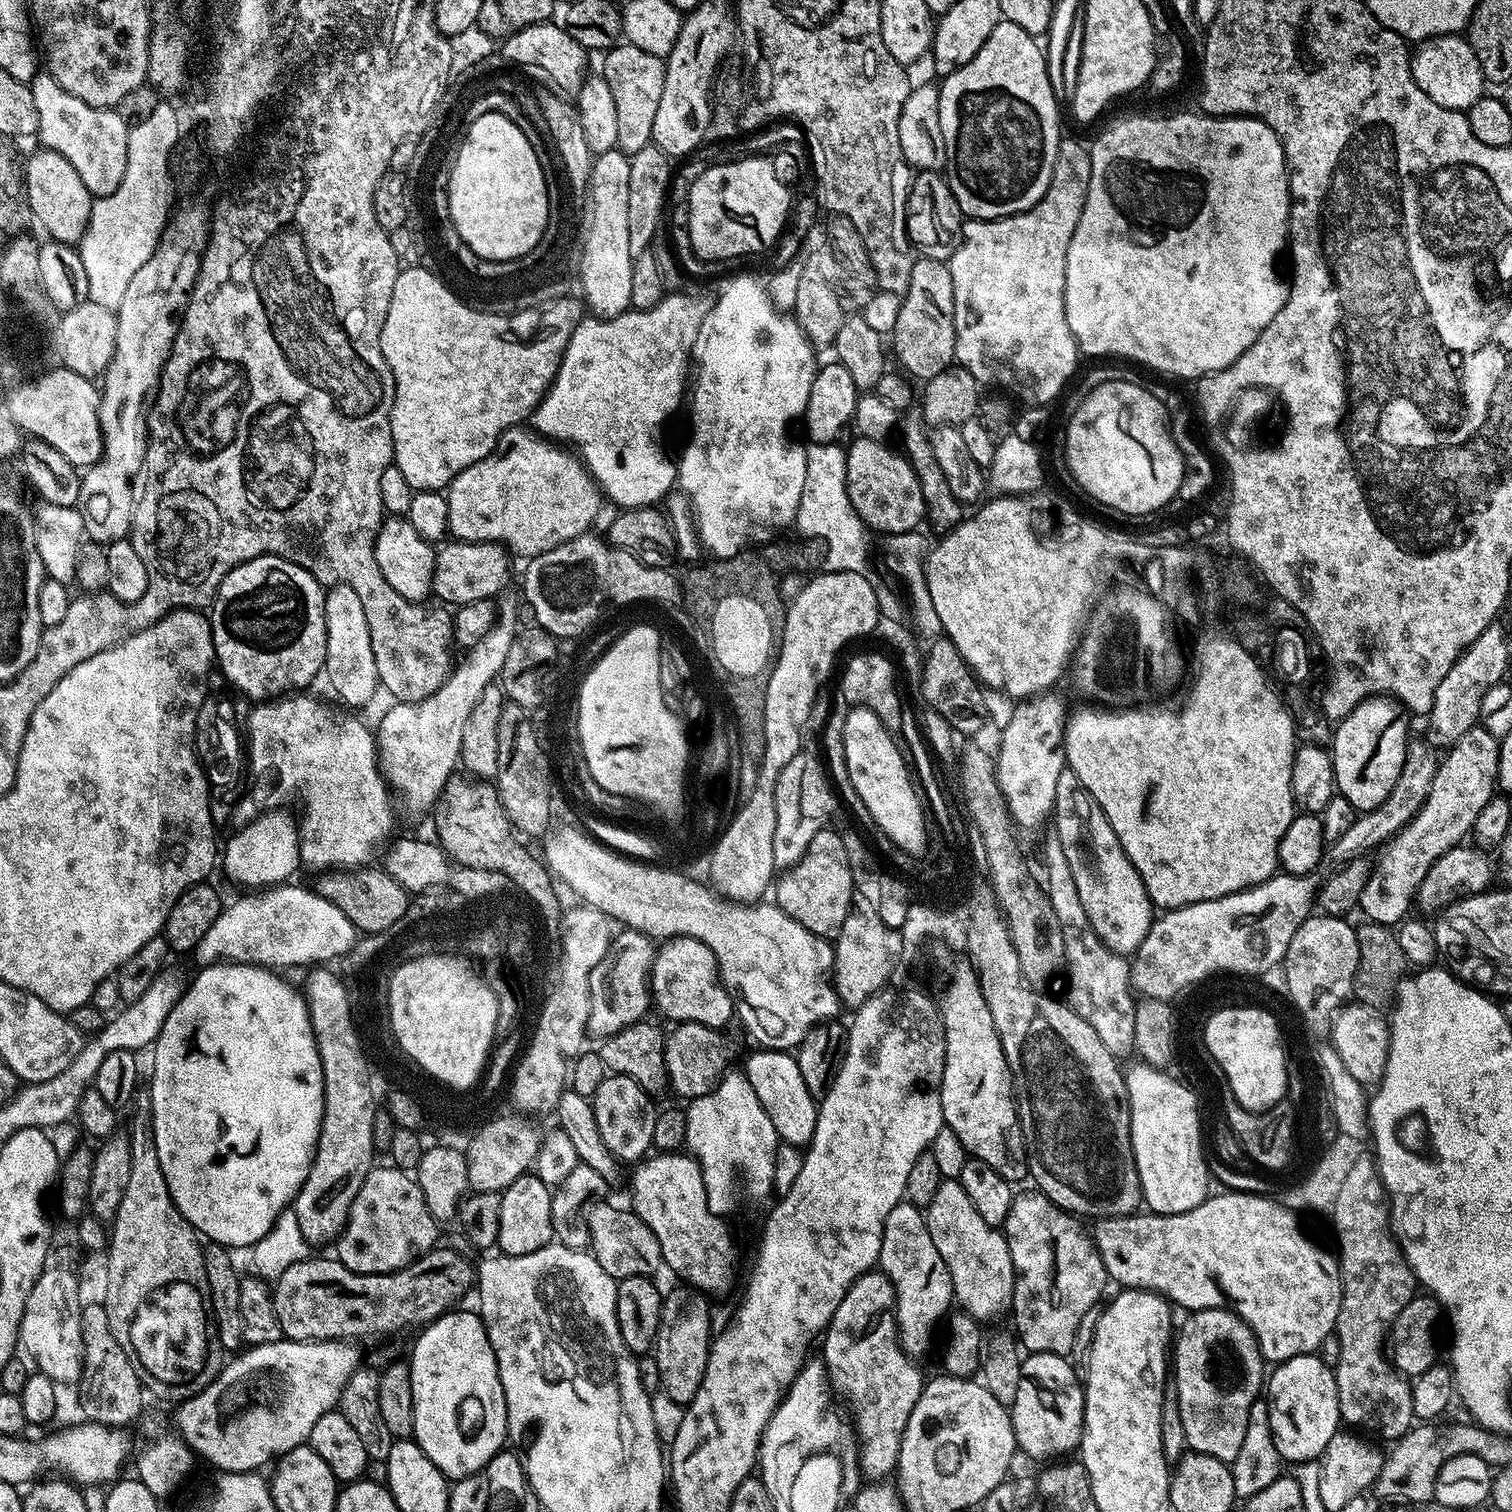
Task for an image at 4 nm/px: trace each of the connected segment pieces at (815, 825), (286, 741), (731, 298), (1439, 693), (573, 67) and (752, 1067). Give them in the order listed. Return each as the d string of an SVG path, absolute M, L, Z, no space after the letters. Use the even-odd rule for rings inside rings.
M801 750L797 756L790 758L790 762L786 762L776 783L778 822L774 826L774 862L780 870L790 869L800 861L814 834L829 827L828 819L838 805L834 785L821 757L816 756L811 756L808 750Z
M285 694L257 703L249 714L246 756L249 761L252 759L252 793L234 808L237 825L250 823L260 813L269 811L273 805L280 806L297 792L304 803L304 813L298 816L301 865L305 869L313 868L316 874L329 870L359 870L375 861L372 859L376 851L378 856L393 839L392 831L396 828L396 812L392 809L394 796L378 767L376 737L373 729L368 729L356 717L359 715L343 716L330 705L304 695L308 694Z
M736 276L724 289L720 292L720 297L716 301L711 301L708 312L704 315L704 321L702 326L698 330L698 338L696 339L696 346L694 349L694 364L700 369L696 372L696 389L691 389L690 400L692 396L692 437L688 440L688 445L684 448L684 453L681 454L680 460L678 456L678 488L679 491L683 492L688 497L689 504L692 505L692 518L696 523L697 534L700 537L700 543L703 545L703 551L707 553L709 557L718 560L729 560L731 556L737 556L742 551L751 549L753 546L763 546L769 542L775 541L776 536L784 527L791 525L796 519L796 511L798 510L798 502L802 502L802 490L806 486L806 454L808 448L805 445L800 445L798 441L792 437L792 423L799 421L803 417L804 411L806 410L806 402L810 402L810 386L814 386L814 378L816 377L816 370L818 367L818 359L816 360L817 349L808 341L808 335L800 329L800 324L797 322L795 315L789 314L787 311L777 308L768 296L768 290L765 281L759 280L756 276Z
M1494 622L1486 630L1482 630L1482 634L1478 634L1478 638L1469 648L1464 649L1454 666L1450 666L1446 678L1442 678L1442 683L1438 685L1438 690L1434 694L1434 706L1426 716L1426 720L1432 723L1437 745L1450 746L1458 738L1462 738L1466 730L1477 727L1487 692L1501 683L1507 672L1508 632L1500 622Z
M554 23L528 25L518 30L512 36L502 40L498 52L509 65L517 64L518 67L541 76L539 79L551 85L557 93L568 98L575 98L582 90L582 82L589 71L589 53L578 42L574 42L574 38L570 38L567 28Z
M760 1048L744 1060L742 1075L754 1086L754 1094L758 1094L758 1102L766 1110L770 1122L774 1122L774 1130L781 1141L788 1144L806 1146L812 1141L816 1125L817 1097L806 1090L806 1082L802 1082L802 1070L798 1070L795 1055L788 1050Z

